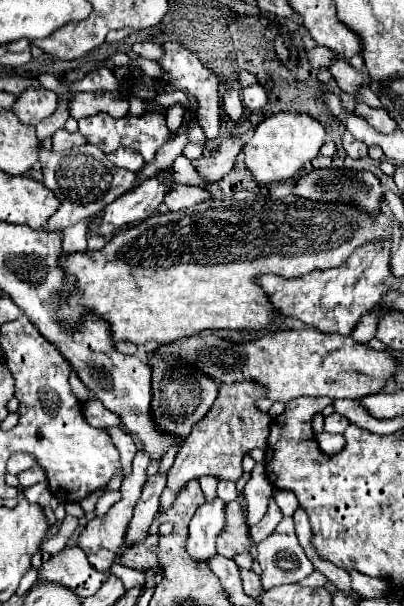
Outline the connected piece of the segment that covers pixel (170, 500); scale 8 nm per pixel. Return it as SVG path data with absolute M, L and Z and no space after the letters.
M236 382L234 386L220 386L214 406L198 424L194 424L194 430L176 454L176 460L168 472L166 490L160 496L160 512L166 512L174 504L176 494L194 478L208 474L216 476L218 480L236 482L242 476L242 456L252 448L266 448L272 418L270 414L260 412L254 404L262 396L266 396L266 390L262 390L262 386L254 386L254 382Z

